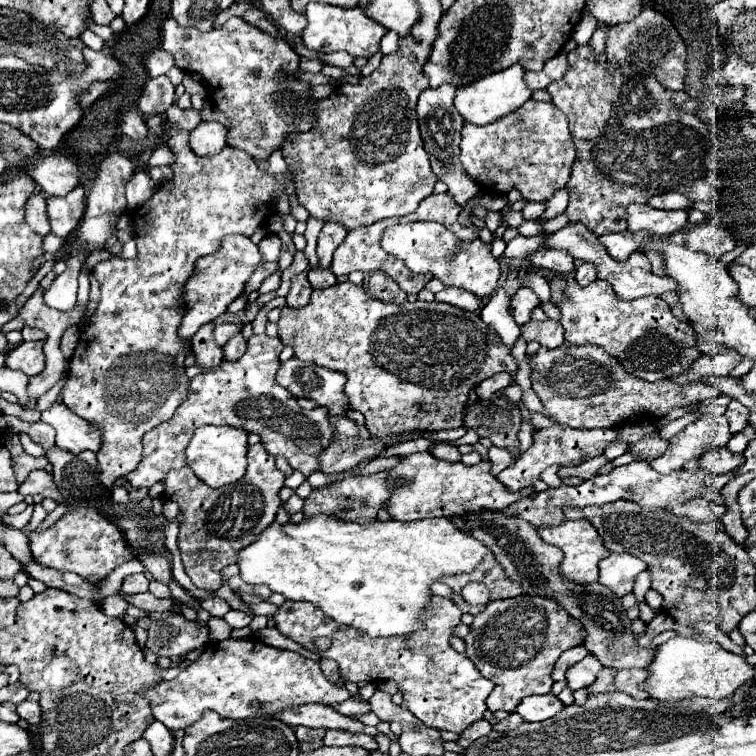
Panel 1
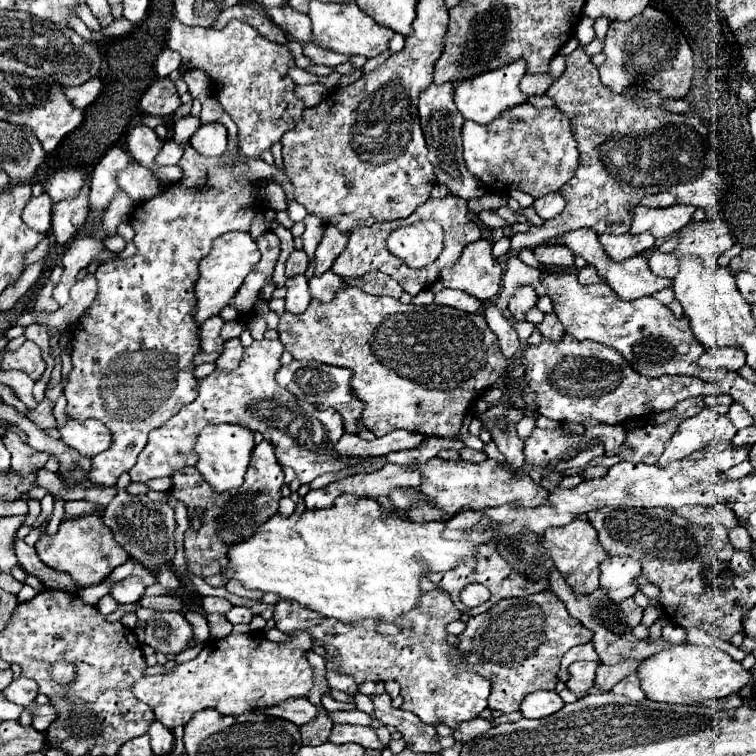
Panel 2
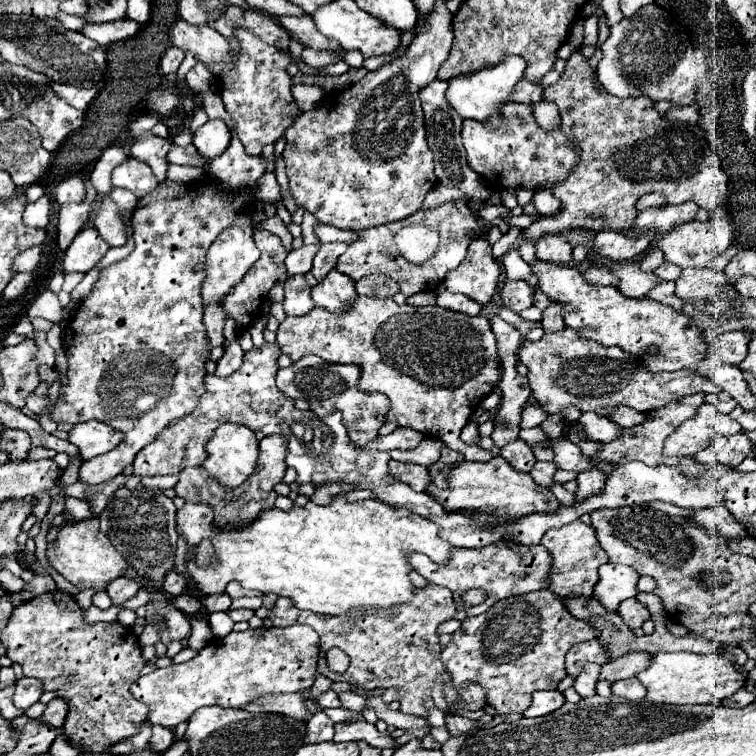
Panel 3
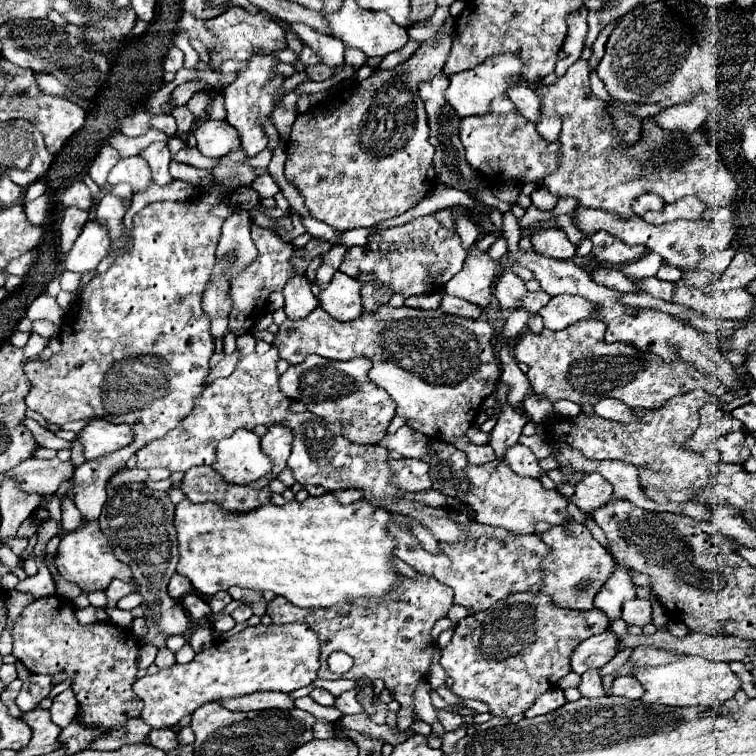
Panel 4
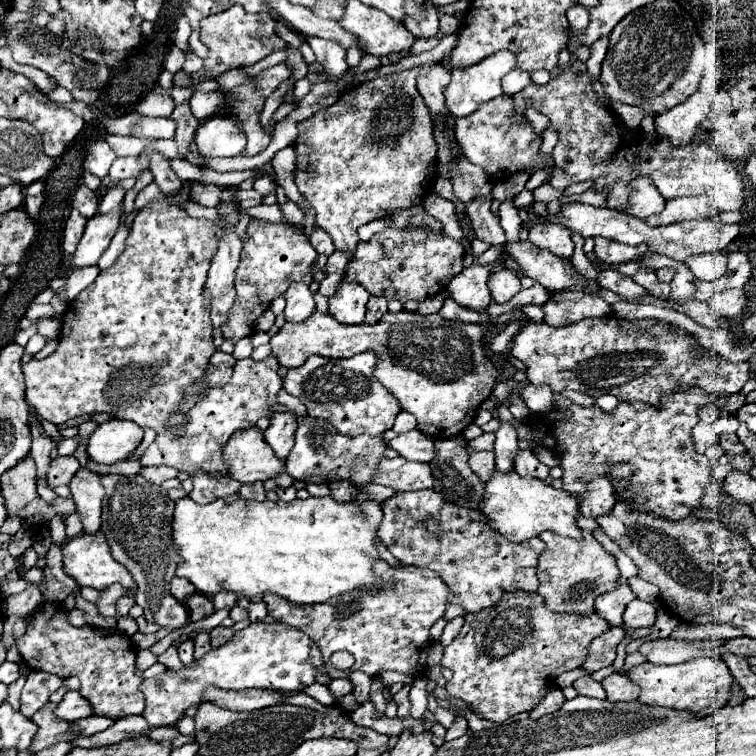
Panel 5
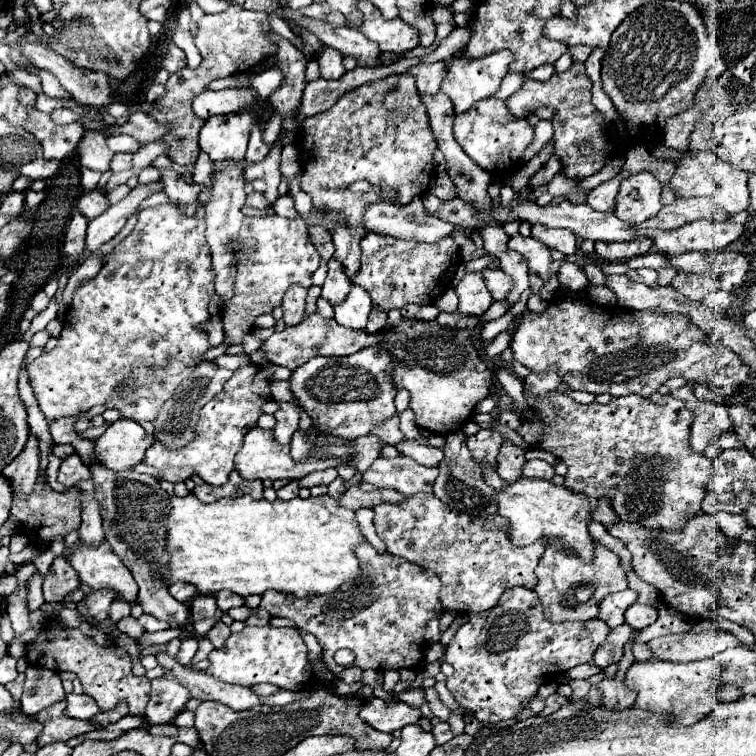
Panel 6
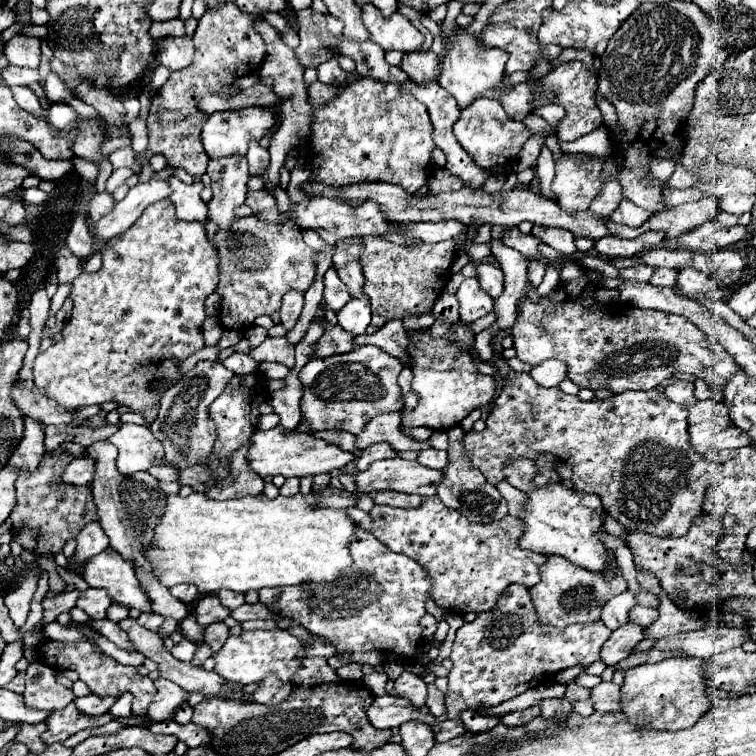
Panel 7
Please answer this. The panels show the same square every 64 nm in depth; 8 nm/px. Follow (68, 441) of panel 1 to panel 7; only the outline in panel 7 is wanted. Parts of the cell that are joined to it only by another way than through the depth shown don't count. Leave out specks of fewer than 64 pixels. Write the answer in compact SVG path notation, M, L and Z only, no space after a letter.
M122 424L118 432L106 438L118 448L116 468L120 474L134 474L154 466L154 458L162 456L162 444L152 436L150 428L138 424Z

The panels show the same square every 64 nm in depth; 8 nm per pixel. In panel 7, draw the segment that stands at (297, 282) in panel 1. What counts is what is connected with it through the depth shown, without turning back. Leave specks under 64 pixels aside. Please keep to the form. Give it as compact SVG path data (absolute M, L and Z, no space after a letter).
M286 292L282 298L282 308L280 308L280 318L286 330L292 330L294 324L298 322L298 316L304 306L304 292Z

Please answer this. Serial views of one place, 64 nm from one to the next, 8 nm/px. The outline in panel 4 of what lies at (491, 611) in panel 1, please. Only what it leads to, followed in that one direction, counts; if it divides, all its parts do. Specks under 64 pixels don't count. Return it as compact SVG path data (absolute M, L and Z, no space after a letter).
M524 592L514 594L506 600L500 600L492 608L470 614L464 620L458 622L456 632L446 648L442 648L440 664L446 670L446 674L454 680L452 692L462 698L474 698L480 702L486 702L490 706L490 714L494 716L514 716L526 712L538 694L546 692L548 688L554 688L556 682L570 672L570 656L574 648L600 632L608 628L608 618L604 612L592 608L592 610L568 610L552 604L552 598L544 592Z

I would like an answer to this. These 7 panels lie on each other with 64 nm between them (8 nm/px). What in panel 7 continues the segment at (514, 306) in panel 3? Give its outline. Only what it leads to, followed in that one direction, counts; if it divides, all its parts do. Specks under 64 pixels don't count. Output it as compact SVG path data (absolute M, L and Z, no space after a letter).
M478 264L478 280L492 298L498 298L504 290L504 272L498 266Z

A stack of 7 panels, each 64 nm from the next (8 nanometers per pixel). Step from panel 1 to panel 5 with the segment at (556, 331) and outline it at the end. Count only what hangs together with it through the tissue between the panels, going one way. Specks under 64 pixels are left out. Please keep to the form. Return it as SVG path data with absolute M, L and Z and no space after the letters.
M556 292L542 306L544 320L550 326L566 326L584 318L602 318L612 312L610 304L586 292Z

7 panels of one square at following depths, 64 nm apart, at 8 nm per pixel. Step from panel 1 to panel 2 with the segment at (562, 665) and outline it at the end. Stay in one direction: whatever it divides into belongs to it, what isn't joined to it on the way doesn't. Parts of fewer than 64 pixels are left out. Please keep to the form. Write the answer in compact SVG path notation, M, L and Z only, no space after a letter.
M588 642L588 644L582 644L582 646L576 646L576 648L570 648L564 656L562 656L562 662L560 662L560 670L558 670L558 680L566 682L568 680L568 666L576 660L598 660L598 654L594 650L594 646Z

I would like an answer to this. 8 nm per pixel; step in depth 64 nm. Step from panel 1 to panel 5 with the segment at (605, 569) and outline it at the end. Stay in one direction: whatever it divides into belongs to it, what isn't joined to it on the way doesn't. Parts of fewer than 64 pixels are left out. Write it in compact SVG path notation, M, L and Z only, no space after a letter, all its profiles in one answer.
M620 580L618 588L612 592L604 592L596 598L596 612L600 612L600 616L604 616L604 620L608 620L612 626L620 626L622 624L622 612L626 608L628 602L632 602L636 596L630 590L626 580Z

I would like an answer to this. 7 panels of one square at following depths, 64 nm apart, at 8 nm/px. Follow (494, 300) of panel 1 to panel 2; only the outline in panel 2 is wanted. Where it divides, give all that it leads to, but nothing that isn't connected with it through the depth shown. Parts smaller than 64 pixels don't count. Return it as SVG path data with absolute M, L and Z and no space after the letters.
M490 304L486 310L484 310L484 316L486 316L486 322L488 322L488 328L496 334L498 342L500 342L500 348L504 352L504 356L512 358L520 346L518 342L518 334L516 330L512 328L510 320L498 310L496 304Z

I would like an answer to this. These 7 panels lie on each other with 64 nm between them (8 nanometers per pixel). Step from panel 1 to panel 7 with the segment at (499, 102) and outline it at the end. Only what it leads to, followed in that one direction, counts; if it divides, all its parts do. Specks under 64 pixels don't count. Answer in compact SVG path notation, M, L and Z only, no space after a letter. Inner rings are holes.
M460 28L454 32L442 34L442 40L444 40L444 46L448 48L448 52L446 52L444 60L440 62L438 84L456 98L460 110L470 106L486 90L494 90L506 76L504 66L508 62L508 52L498 50L498 48L484 48L484 46L480 46L478 38L474 38L470 34L462 34ZM446 38L454 38L454 44L448 44Z

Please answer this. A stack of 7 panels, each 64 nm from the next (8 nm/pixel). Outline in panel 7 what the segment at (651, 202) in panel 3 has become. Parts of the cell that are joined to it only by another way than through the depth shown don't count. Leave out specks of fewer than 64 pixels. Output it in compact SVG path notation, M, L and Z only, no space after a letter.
M622 198L620 204L618 204L618 208L614 210L614 214L610 216L610 220L618 222L618 224L626 224L626 226L636 228L636 226L644 224L650 216L652 216L652 212L648 212L646 208L640 208L636 204L632 204L632 200Z

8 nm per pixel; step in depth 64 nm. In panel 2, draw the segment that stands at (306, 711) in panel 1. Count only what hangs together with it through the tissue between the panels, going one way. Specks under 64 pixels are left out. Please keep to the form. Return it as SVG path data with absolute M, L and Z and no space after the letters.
M302 698L300 700L286 700L284 704L272 706L272 708L264 710L264 712L270 714L270 716L276 716L276 718L284 718L284 720L296 724L296 726L310 724L320 716L320 708L314 706L308 700L302 700Z

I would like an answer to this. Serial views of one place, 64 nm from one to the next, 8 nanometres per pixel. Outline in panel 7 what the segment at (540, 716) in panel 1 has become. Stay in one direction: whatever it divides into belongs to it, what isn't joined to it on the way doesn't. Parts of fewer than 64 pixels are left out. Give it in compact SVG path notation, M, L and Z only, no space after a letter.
M546 698L540 704L542 704L542 716L544 718L552 718L556 712L562 712L562 716L572 712L572 706L566 698Z

